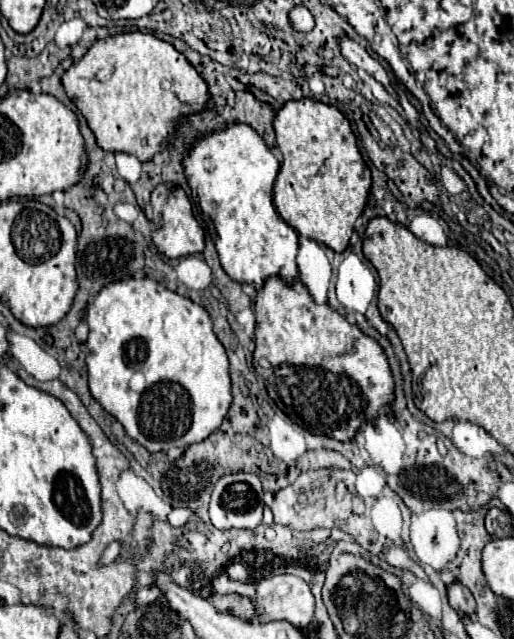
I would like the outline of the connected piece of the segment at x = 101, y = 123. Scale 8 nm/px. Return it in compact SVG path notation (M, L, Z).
M140 31L96 41L82 59L72 63L62 83L86 117L98 145L110 153L134 155L142 163L172 143L176 123L182 117L202 113L210 103L208 83L188 59L168 41Z

